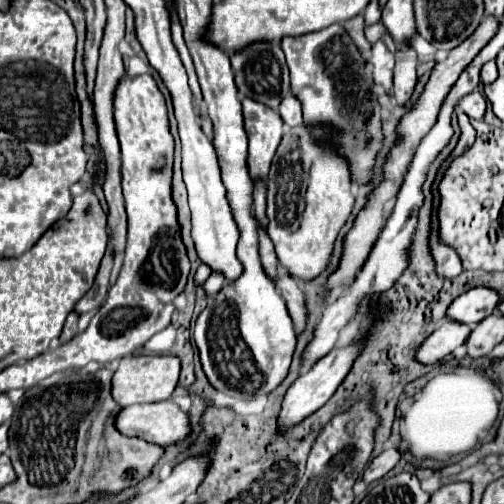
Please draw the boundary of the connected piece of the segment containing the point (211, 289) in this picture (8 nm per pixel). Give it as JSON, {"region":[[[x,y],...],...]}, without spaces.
{"region":[[[213,272],[213,274],[207,278],[207,282],[203,284],[205,296],[207,296],[207,298],[213,298],[223,286],[225,286],[225,278],[223,278],[219,272]]]}

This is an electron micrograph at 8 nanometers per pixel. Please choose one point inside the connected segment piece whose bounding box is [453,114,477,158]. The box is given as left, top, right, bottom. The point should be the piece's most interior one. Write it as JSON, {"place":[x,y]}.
{"place":[468,132]}

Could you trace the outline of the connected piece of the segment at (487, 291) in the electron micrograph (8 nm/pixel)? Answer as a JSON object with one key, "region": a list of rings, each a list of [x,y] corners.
{"region":[[[485,286],[471,288],[469,292],[461,294],[457,300],[453,300],[447,316],[475,328],[483,318],[487,318],[489,314],[495,312],[499,300],[501,300],[501,296],[493,288],[485,288]]]}

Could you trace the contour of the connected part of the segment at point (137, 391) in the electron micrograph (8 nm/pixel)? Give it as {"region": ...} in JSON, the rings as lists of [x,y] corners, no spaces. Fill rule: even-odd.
{"region":[[[127,356],[121,360],[113,376],[113,398],[121,406],[163,402],[167,400],[179,380],[179,358],[177,356]]]}

